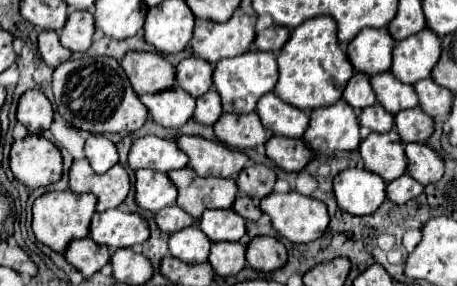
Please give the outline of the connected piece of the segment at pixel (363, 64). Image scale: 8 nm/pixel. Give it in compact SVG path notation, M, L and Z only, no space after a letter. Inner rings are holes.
M364 28L346 48L346 54L358 72L376 76L388 72L392 66L392 46L394 38L388 30Z

